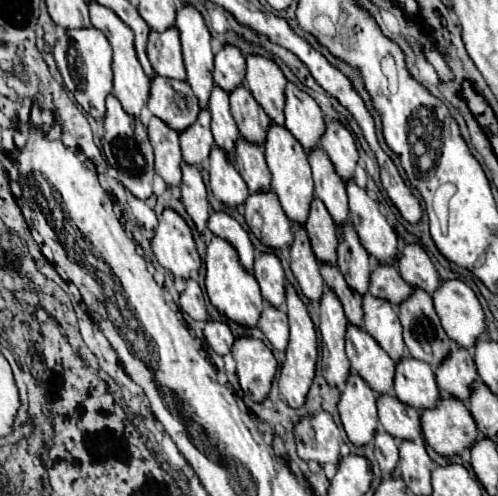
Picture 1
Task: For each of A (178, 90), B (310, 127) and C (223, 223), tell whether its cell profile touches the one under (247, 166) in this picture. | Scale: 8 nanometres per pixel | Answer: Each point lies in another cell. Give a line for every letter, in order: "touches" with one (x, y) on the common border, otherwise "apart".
A: apart
B: apart
C: apart

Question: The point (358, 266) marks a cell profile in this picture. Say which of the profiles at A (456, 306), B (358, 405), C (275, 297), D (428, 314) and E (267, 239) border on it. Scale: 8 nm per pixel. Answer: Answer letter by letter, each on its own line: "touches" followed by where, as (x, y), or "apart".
A: apart
B: apart
C: apart
D: apart
E: apart

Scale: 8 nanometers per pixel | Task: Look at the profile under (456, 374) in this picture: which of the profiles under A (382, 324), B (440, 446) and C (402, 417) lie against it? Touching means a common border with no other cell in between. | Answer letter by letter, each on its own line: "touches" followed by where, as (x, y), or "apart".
A: apart
B: touches (455, 398)
C: apart

